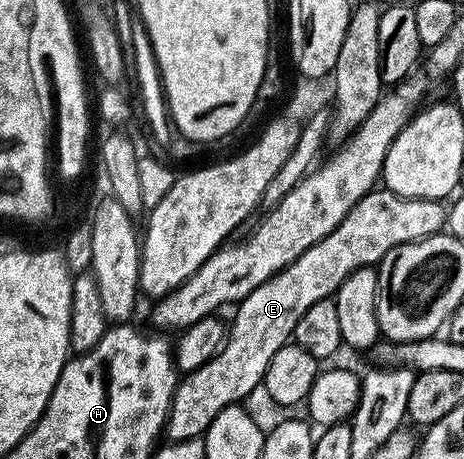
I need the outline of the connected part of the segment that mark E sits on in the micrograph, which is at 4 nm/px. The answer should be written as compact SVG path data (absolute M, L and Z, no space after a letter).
M375 188L365 194L350 209L348 216L344 216L341 224L324 236L324 240L312 244L308 252L237 303L233 311L234 323L229 323L222 349L212 356L212 360L179 381L166 418L165 437L170 442L183 442L205 435L212 420L216 420L224 408L241 403L246 400L242 398L262 386L272 356L293 339L300 316L304 316L312 304L337 294L340 284L344 284L352 272L365 266L377 267L392 248L439 233L447 222L448 210L441 201L401 198L385 188Z

